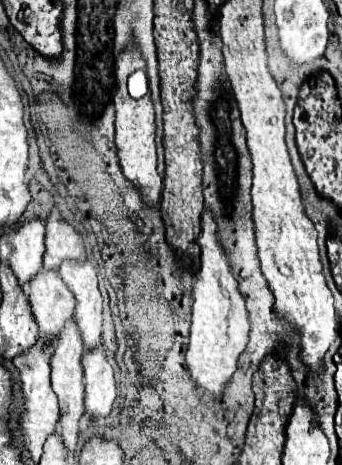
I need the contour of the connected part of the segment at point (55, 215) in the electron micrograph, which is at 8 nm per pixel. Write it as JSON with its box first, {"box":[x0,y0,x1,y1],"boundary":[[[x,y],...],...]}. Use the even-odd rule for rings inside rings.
{"box":[45,208,87,270],"boundary":[[[53,208],[47,218],[47,234],[45,234],[45,270],[59,270],[65,258],[87,258],[81,236],[61,218],[59,210]]]}

